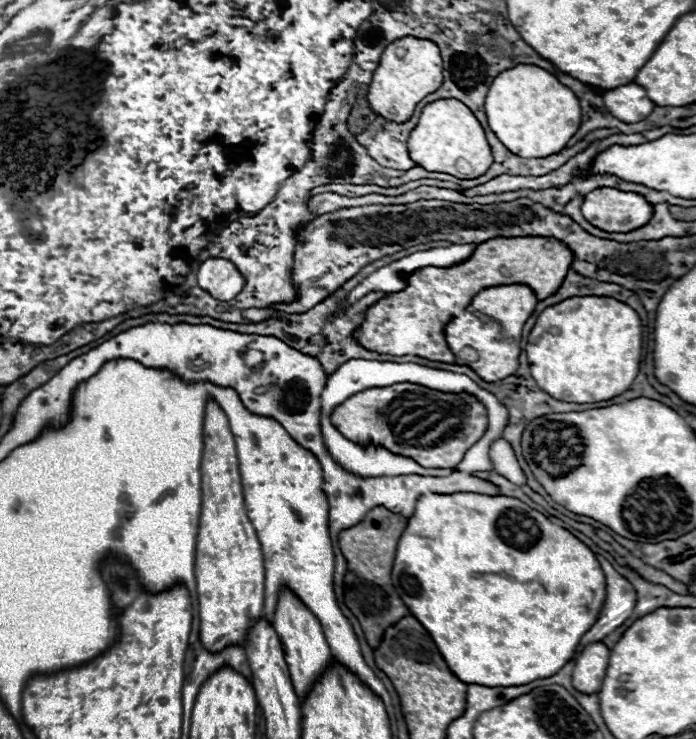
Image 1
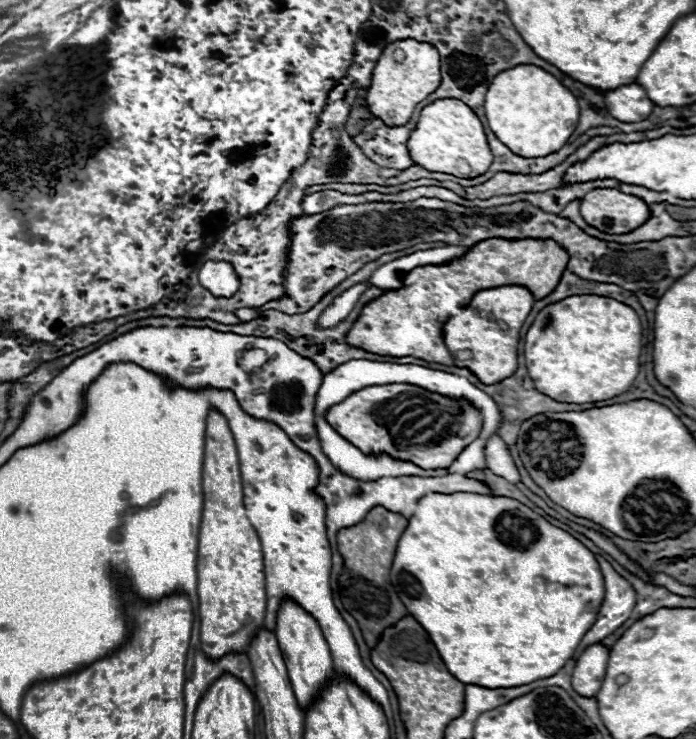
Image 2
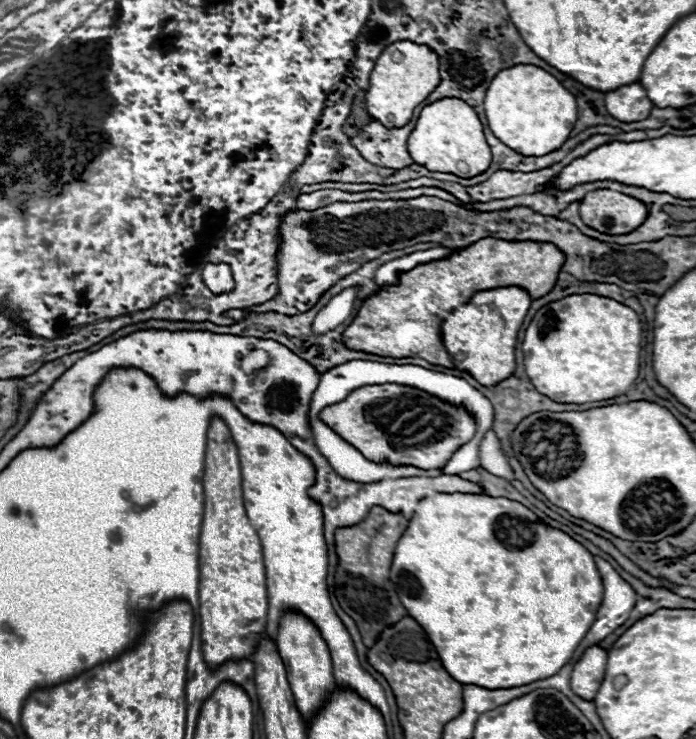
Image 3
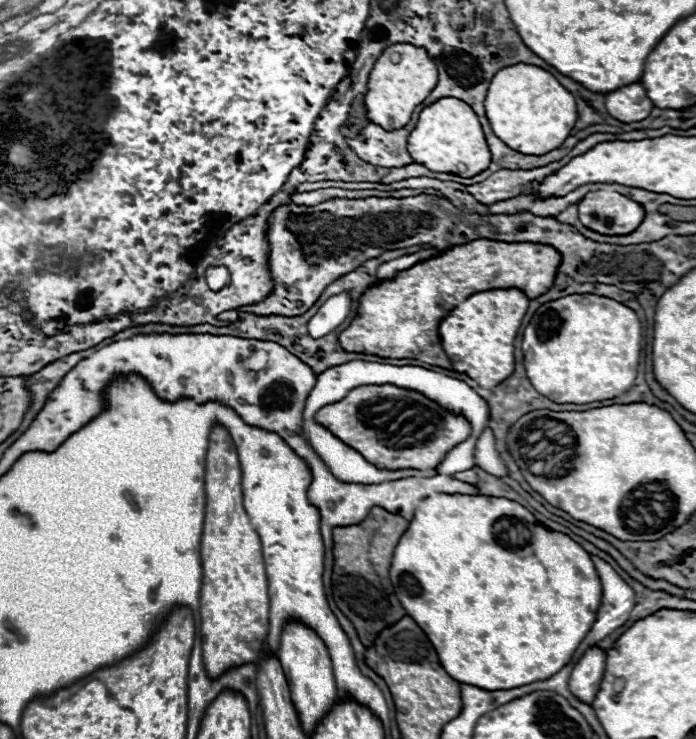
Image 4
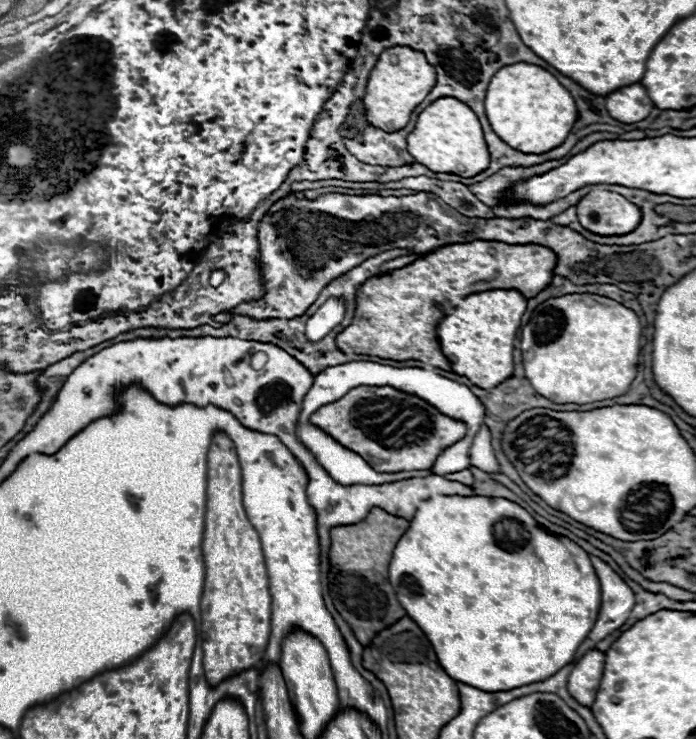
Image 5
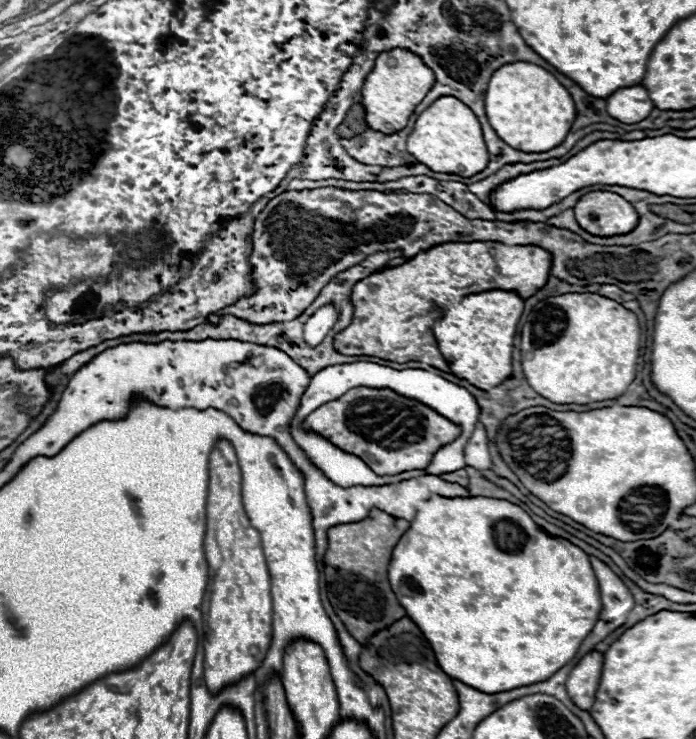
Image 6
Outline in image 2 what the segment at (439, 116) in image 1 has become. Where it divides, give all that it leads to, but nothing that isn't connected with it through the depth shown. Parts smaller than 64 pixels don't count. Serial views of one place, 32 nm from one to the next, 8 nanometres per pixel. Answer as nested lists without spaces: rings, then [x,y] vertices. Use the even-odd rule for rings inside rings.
[[[456,98],[436,100],[420,112],[420,120],[408,138],[408,152],[412,154],[414,164],[430,172],[444,172],[458,178],[476,178],[484,174],[492,164],[492,152],[480,120],[472,110],[468,110],[468,106],[464,106],[464,102]],[[458,160],[466,160],[470,164],[472,172],[468,176],[458,172]]]

